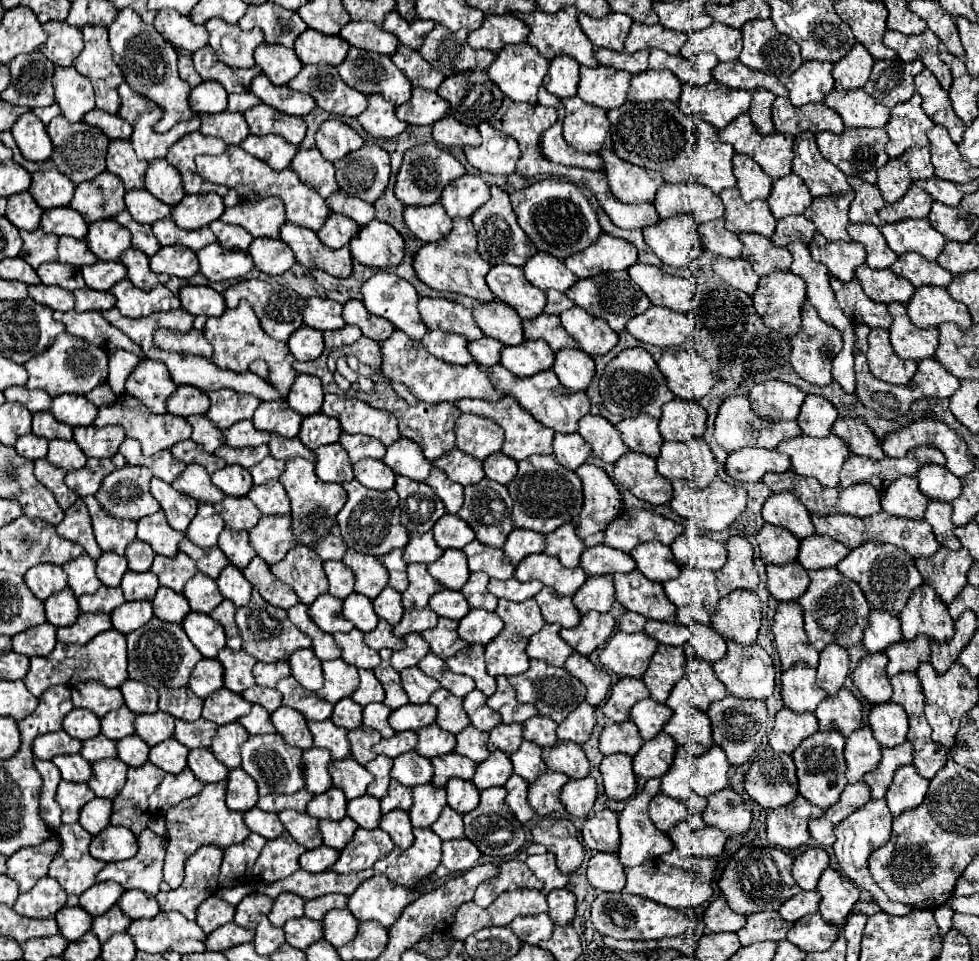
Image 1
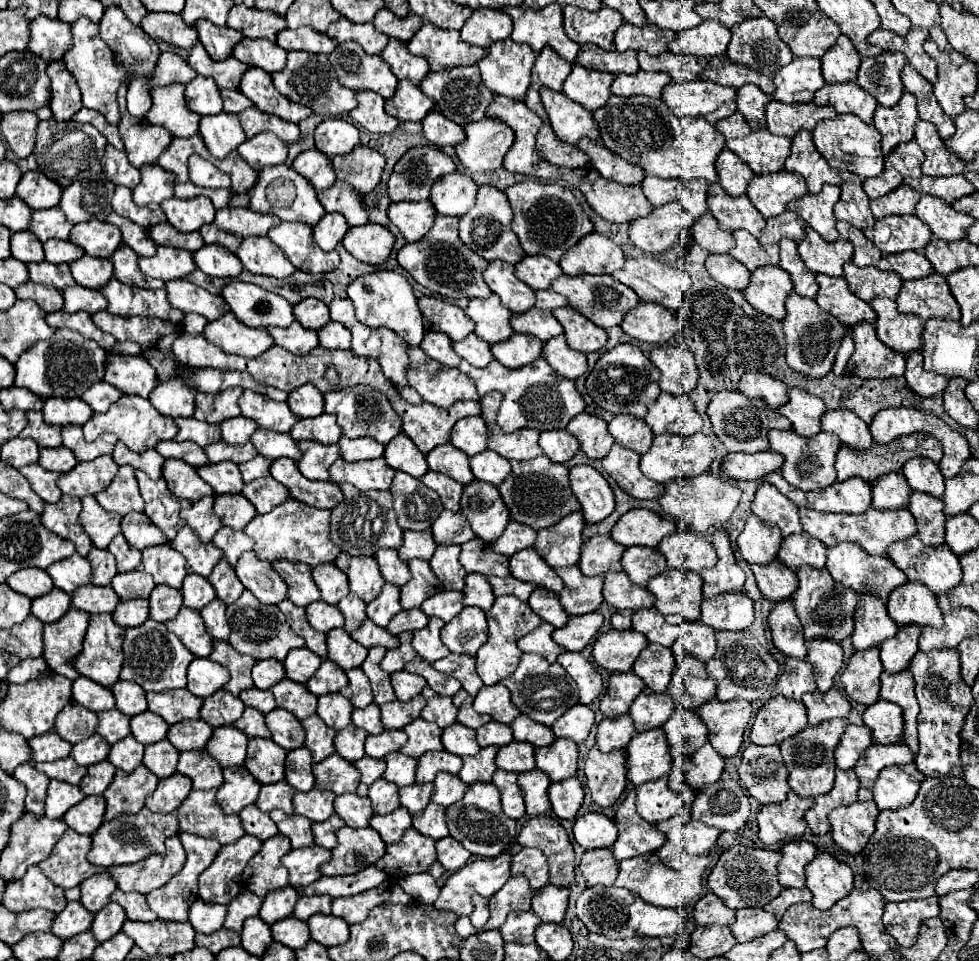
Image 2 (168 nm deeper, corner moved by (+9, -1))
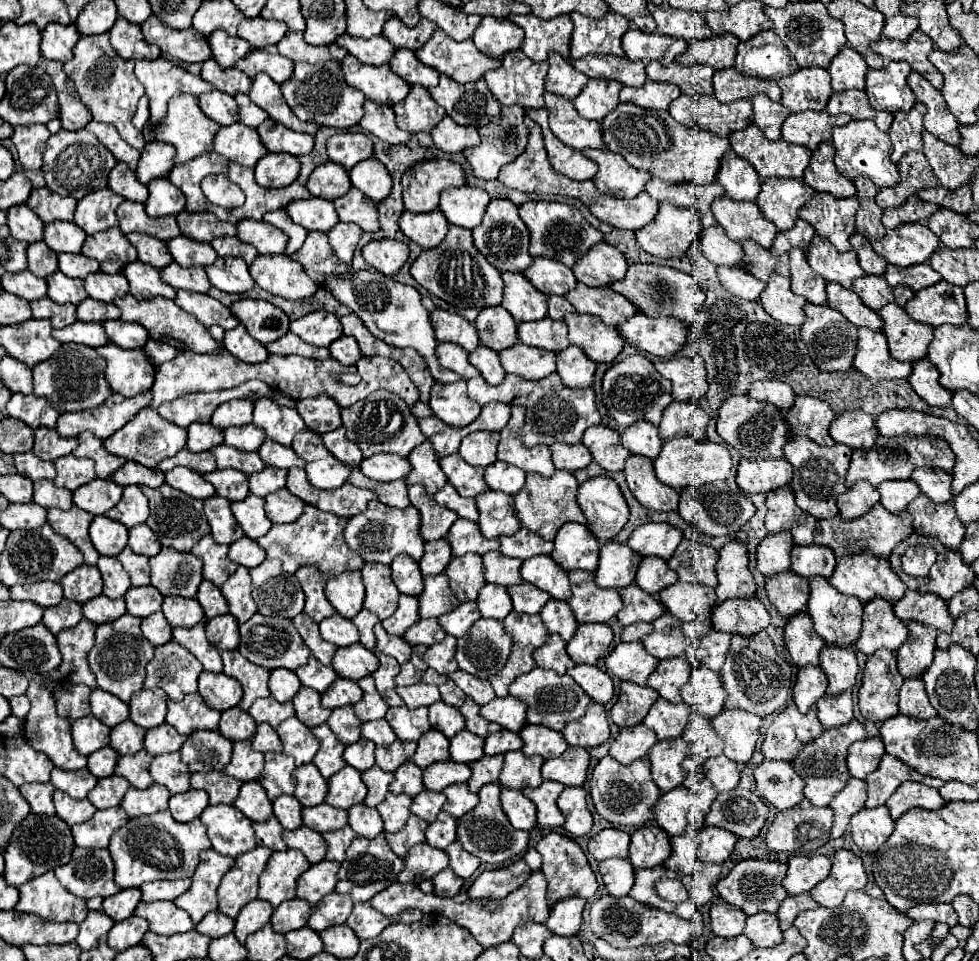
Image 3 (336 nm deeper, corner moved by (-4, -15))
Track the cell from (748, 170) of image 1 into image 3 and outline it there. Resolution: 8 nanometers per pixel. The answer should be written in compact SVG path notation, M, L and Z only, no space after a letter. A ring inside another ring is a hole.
M735 151L723 155L715 181L725 187L725 195L735 201L755 201L761 189L761 179L747 159L741 159Z

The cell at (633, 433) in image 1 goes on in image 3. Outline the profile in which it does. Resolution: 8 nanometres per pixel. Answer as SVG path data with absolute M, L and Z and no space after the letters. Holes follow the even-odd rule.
M639 419L637 423L629 425L625 429L625 433L621 435L621 443L631 451L631 453L637 453L637 455L645 455L649 457L651 461L657 459L659 451L661 451L661 445L663 441L659 439L659 431L653 423L645 421L645 419Z

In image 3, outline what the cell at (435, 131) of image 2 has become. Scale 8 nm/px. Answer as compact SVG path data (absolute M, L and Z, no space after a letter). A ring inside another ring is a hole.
M447 115L431 129L435 145L445 153L461 153L465 147L479 143L479 133L471 125L457 125Z

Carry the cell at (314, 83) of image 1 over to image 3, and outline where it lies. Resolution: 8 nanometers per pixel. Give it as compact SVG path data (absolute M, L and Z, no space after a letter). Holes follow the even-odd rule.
M323 61L323 63L295 63L295 71L291 79L281 83L281 93L291 107L291 111L301 121L313 121L317 125L349 129L359 123L363 115L363 101L365 95L353 87L349 87L343 79L341 67L337 61Z

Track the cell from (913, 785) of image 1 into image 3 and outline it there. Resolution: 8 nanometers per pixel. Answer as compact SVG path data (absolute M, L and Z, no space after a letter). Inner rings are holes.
M905 781L885 803L889 807L891 819L899 819L907 809L911 807L923 807L923 809L941 809L945 801L941 799L937 789L931 789L923 783Z

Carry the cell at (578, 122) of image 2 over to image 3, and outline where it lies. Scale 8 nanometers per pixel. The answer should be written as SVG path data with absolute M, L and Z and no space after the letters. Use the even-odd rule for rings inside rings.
M545 93L543 99L549 111L549 127L565 145L579 151L585 147L603 147L601 125L597 121L581 117L571 99L555 93Z

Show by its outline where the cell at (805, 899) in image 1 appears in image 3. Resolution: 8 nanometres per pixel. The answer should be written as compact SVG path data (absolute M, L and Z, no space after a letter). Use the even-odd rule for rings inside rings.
M801 893L801 895L789 895L779 911L777 911L777 917L779 917L779 923L781 923L781 929L789 929L795 921L795 917L801 913L801 911L807 911L807 909L813 909L813 907L819 907L817 901L811 897L811 893Z

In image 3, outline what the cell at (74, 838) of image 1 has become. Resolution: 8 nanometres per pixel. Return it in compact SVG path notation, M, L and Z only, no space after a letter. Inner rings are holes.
M75 847L73 859L55 869L59 883L77 897L91 899L95 895L111 897L121 887L113 881L115 865L107 849L81 849Z

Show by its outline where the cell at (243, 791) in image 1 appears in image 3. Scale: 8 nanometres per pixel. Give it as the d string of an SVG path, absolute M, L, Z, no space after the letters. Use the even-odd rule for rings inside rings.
M249 781L243 783L239 789L239 797L233 803L235 807L239 807L239 811L249 817L255 823L267 821L273 815L273 807L269 797L265 795L265 789L261 787L259 781Z

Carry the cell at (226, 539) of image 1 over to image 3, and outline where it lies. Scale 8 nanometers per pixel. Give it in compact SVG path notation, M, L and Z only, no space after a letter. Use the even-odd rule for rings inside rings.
M241 537L237 543L229 545L229 557L237 565L245 565L245 567L253 569L265 561L265 551L263 551L263 547L259 547L257 541L253 541L249 537Z

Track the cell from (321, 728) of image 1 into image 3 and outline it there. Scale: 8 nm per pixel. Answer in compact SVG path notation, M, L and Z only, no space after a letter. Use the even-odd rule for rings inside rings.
M319 725L311 729L313 735L319 739L321 747L317 751L317 755L313 757L313 765L321 771L321 775L325 779L329 779L331 775L335 775L339 769L343 769L347 763L343 761L343 749L345 745L333 735L333 731L329 729L329 725Z

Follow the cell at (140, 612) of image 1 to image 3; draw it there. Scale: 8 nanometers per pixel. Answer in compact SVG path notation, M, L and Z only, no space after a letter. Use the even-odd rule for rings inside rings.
M161 611L143 619L141 631L143 631L145 639L149 639L153 645L165 645L167 641L171 641L171 625L167 623L167 619Z

